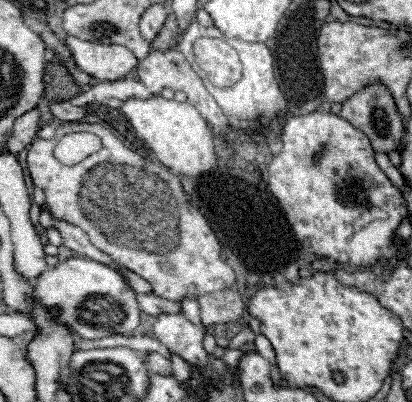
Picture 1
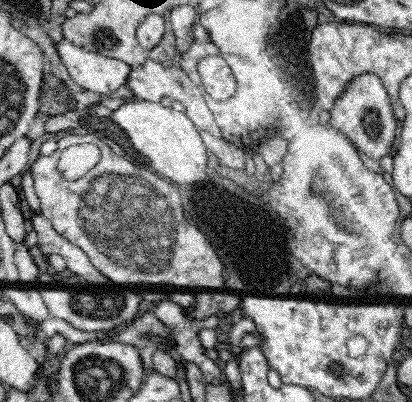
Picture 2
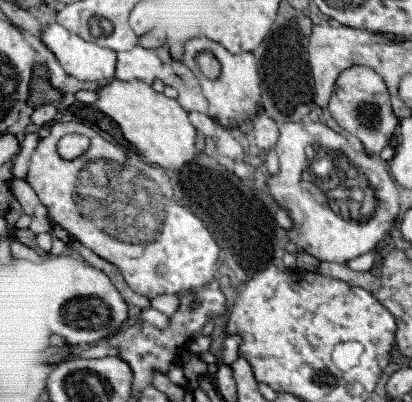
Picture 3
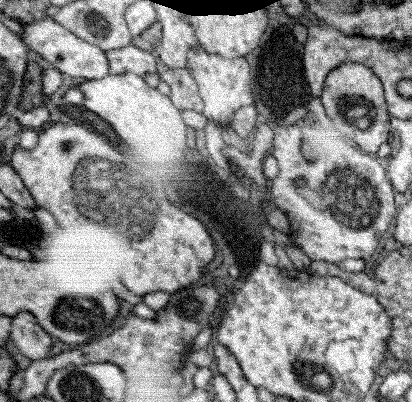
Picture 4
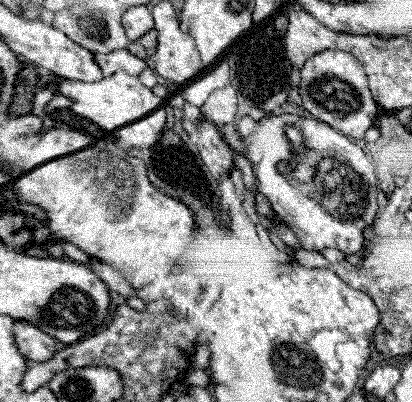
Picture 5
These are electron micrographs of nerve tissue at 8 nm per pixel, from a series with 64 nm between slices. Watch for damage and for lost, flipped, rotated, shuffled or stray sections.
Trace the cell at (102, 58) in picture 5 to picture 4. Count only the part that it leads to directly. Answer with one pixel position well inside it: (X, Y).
(129, 59)

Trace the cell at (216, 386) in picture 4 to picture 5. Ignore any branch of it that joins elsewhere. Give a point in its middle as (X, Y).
(224, 399)

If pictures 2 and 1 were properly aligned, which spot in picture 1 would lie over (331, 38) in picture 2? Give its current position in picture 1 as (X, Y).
(334, 38)

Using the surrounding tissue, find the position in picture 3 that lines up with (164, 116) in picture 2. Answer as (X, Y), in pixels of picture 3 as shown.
(161, 105)

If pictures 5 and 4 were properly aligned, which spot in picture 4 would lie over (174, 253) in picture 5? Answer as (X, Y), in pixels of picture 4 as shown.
(187, 268)

